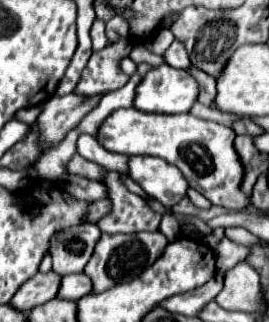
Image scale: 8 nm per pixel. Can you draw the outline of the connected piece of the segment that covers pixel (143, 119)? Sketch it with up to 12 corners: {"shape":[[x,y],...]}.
{"shape":[[114,110],[106,150],[174,164],[212,204],[244,208],[236,134],[192,114]]}

